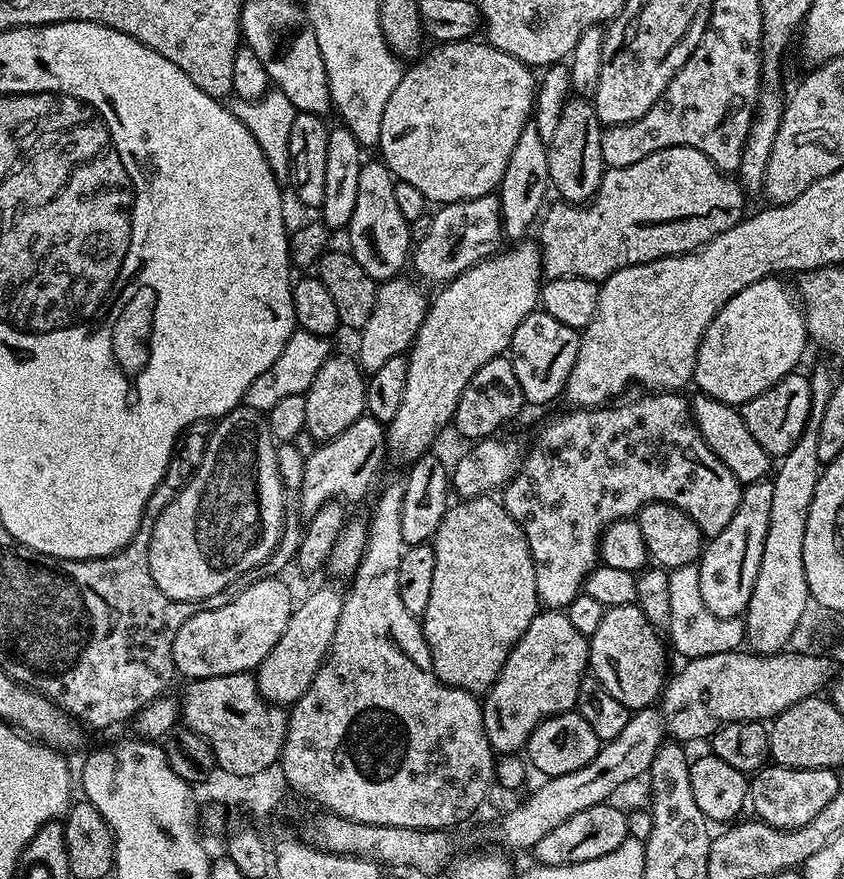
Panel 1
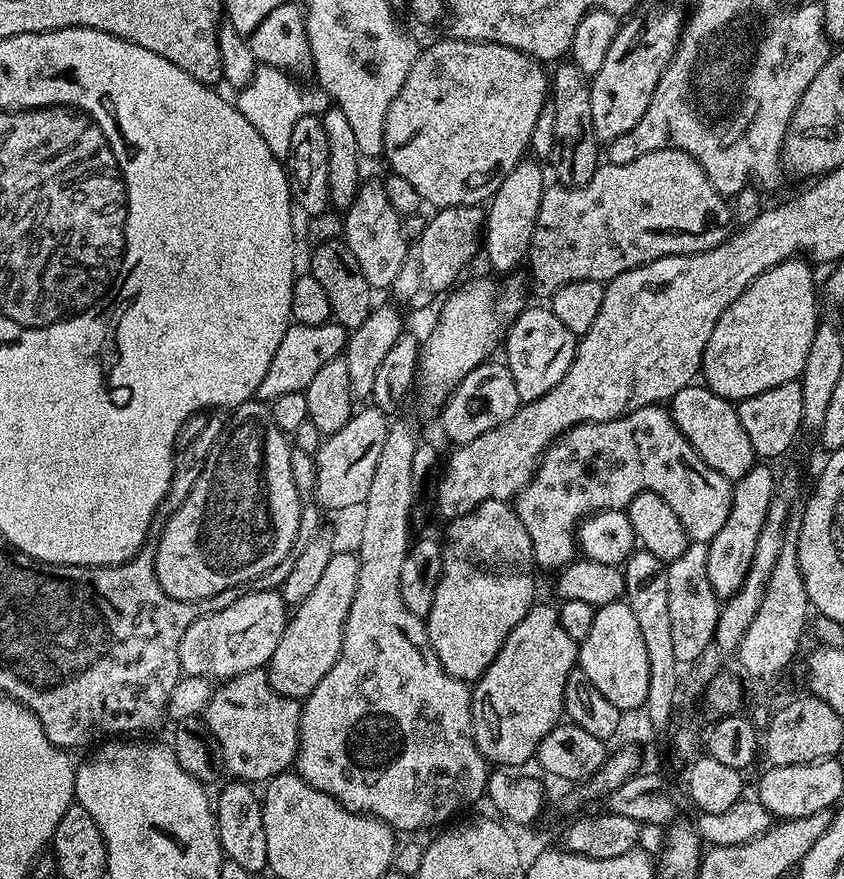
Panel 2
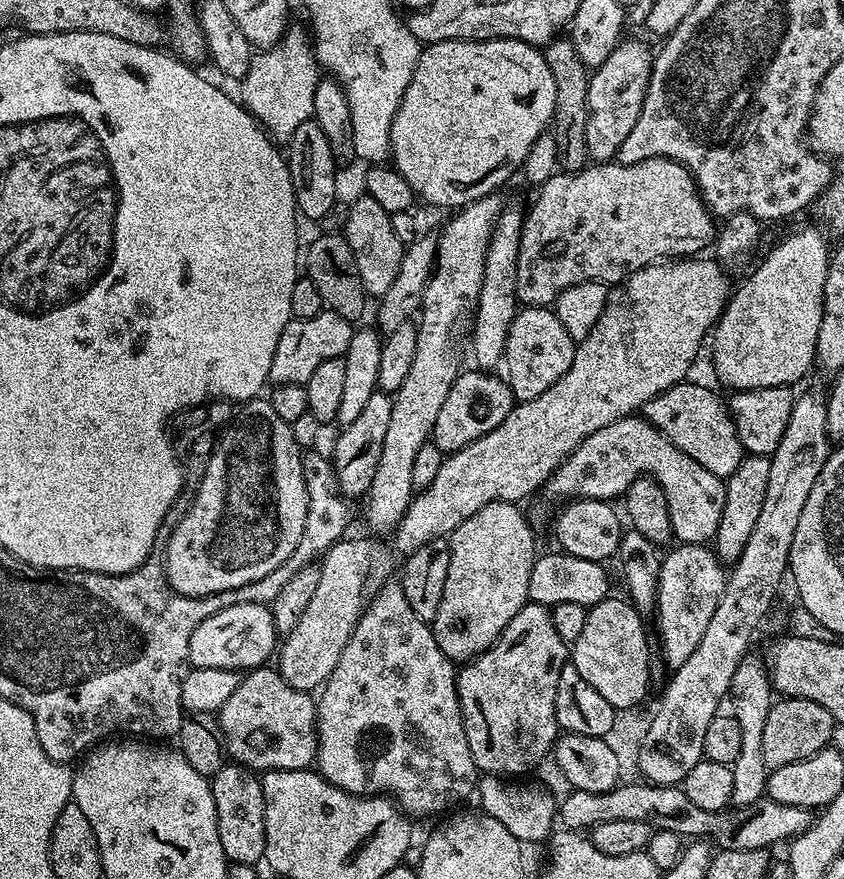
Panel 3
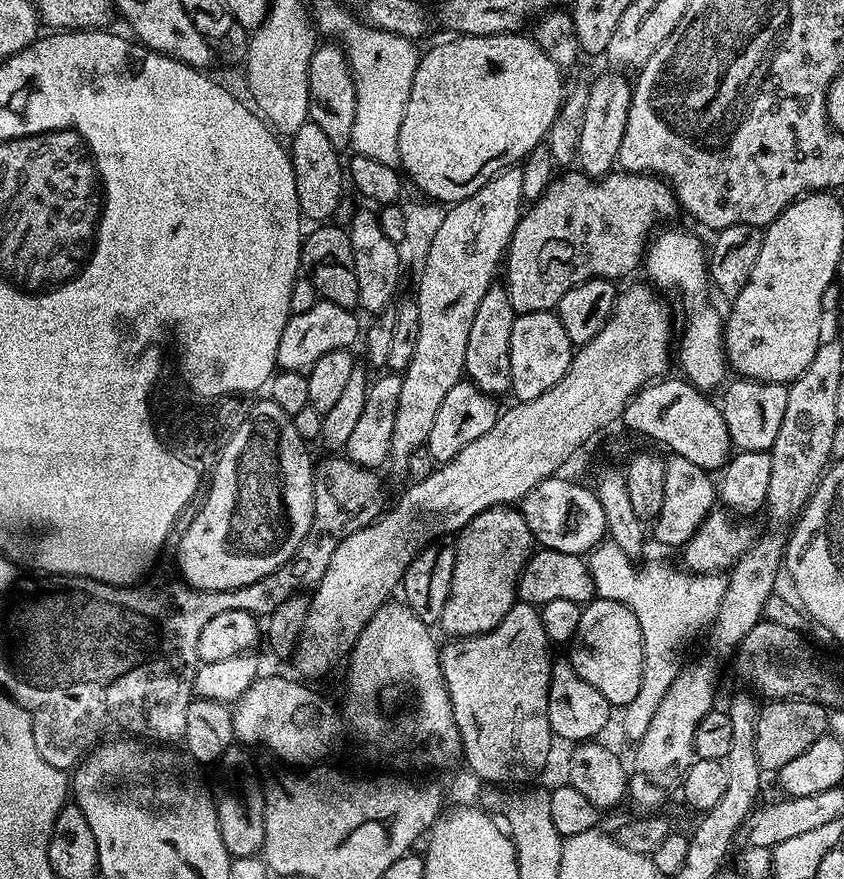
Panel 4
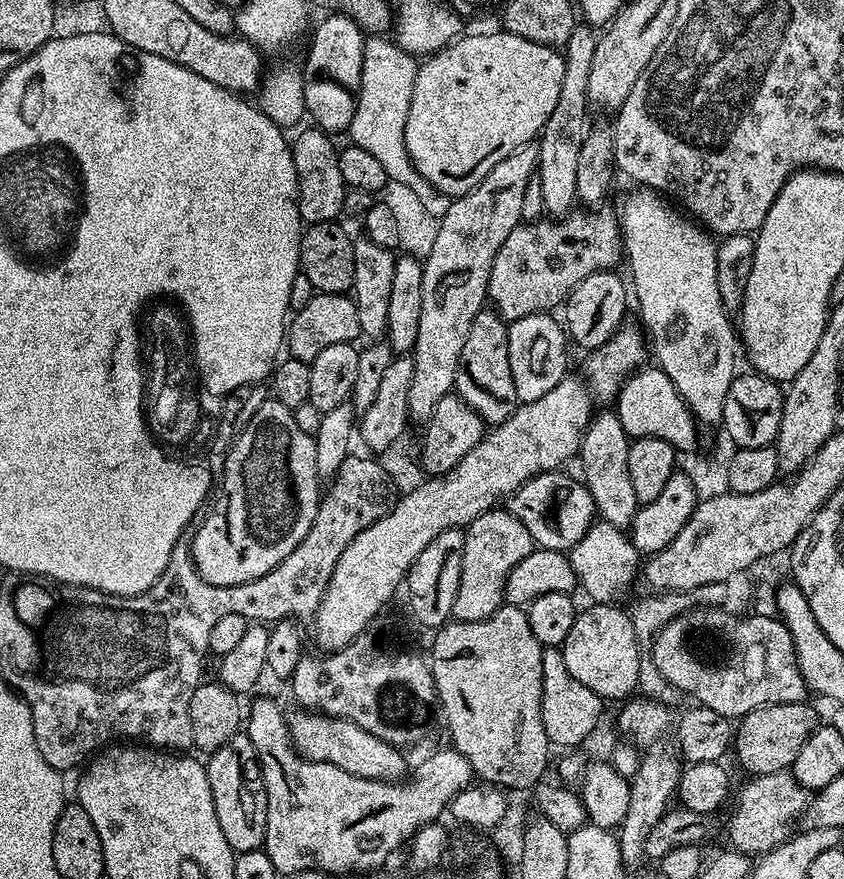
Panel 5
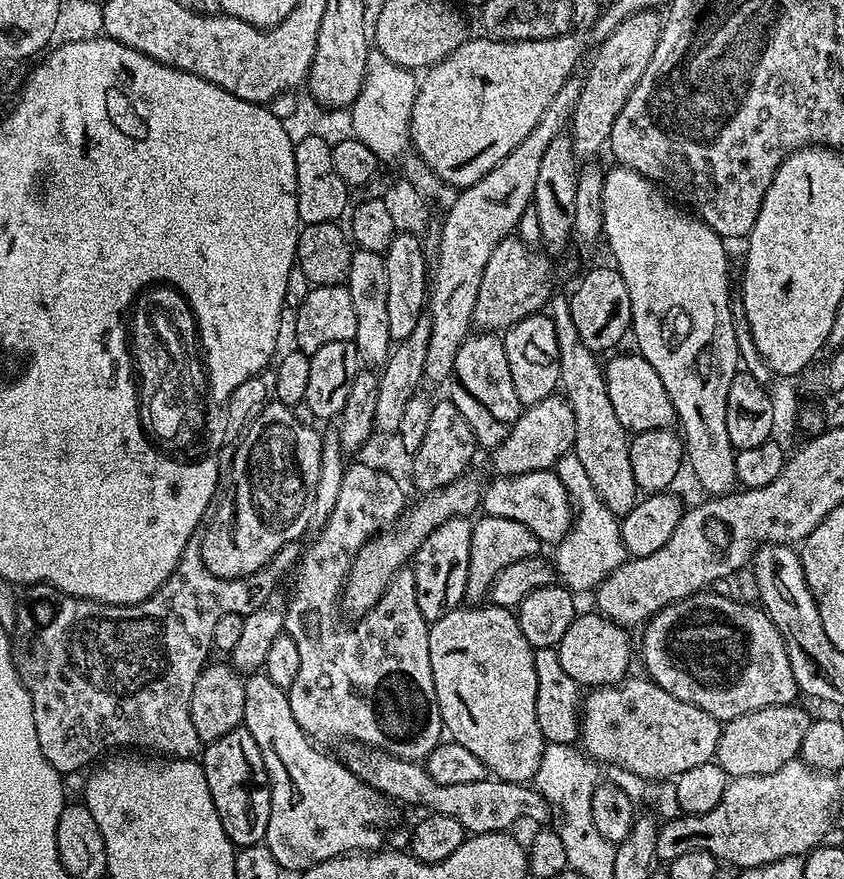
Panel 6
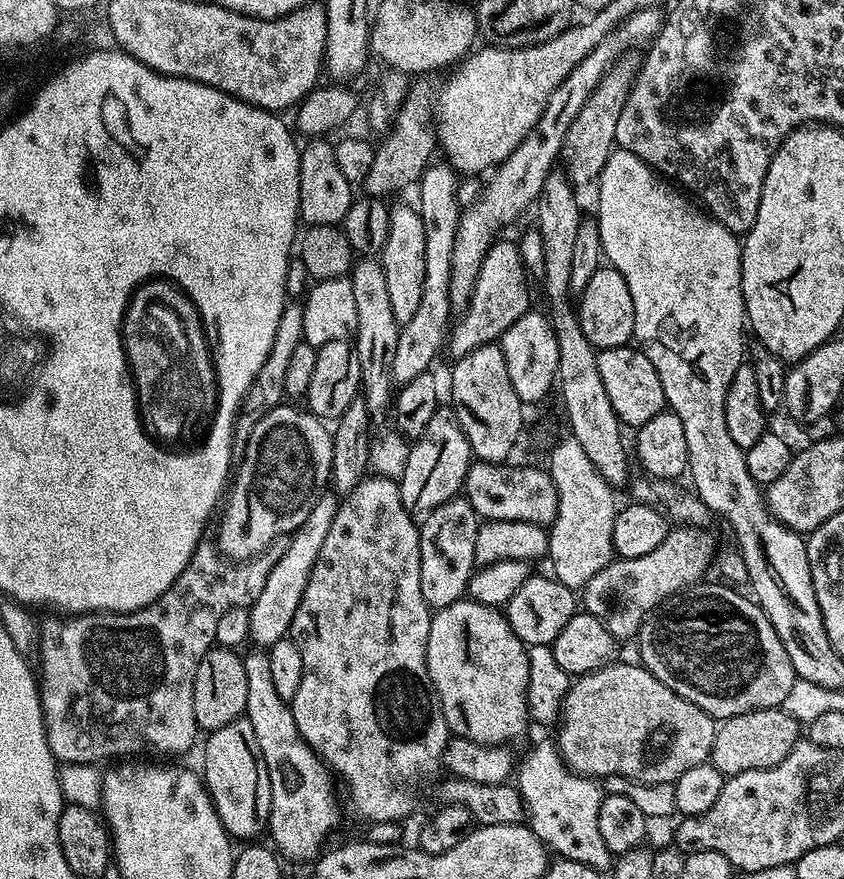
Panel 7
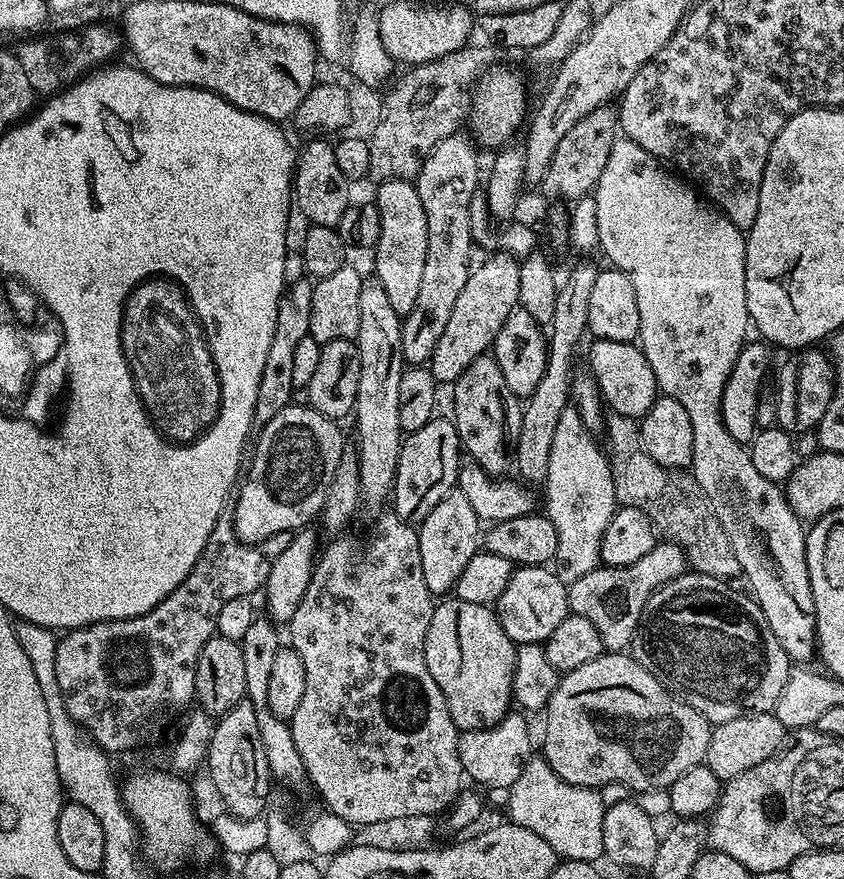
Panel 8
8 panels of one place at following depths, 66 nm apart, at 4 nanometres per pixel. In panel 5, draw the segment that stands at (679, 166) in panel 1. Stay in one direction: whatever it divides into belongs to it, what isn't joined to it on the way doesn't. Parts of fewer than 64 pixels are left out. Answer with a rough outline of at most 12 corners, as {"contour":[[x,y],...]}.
{"contour":[[617,213],[521,222],[488,300],[509,322],[551,313],[622,260]]}

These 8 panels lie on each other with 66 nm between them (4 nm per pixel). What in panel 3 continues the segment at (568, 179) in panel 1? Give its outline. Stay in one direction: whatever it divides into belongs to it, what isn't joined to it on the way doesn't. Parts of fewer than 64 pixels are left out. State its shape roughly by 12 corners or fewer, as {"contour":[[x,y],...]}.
{"contour":[[571,38],[543,45],[554,74],[560,164],[579,172],[586,150],[588,78]]}

